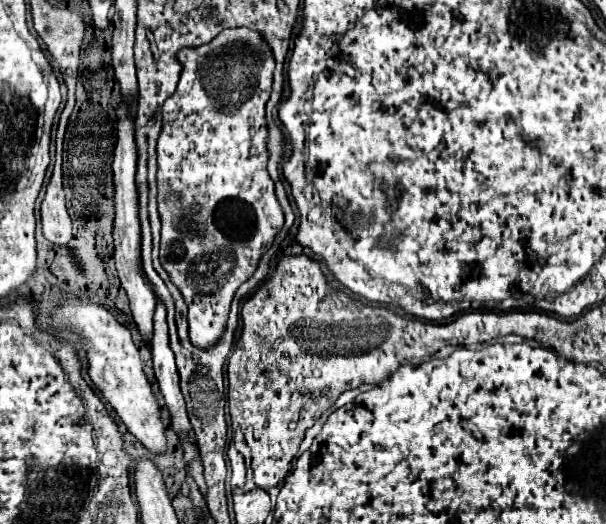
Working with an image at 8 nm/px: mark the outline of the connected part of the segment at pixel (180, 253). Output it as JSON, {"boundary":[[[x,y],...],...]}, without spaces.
{"boundary":[[[234,27],[234,29],[224,29],[218,37],[214,37],[210,43],[200,45],[200,47],[182,47],[178,51],[178,61],[182,65],[182,73],[180,73],[180,81],[176,87],[176,93],[170,95],[162,107],[162,131],[158,137],[158,213],[160,213],[160,221],[162,221],[162,243],[160,243],[160,263],[164,267],[164,271],[168,273],[168,277],[172,277],[172,283],[180,289],[186,305],[188,305],[188,335],[190,335],[190,343],[198,349],[208,349],[212,347],[220,335],[224,335],[224,327],[228,321],[228,311],[230,311],[230,303],[232,297],[236,293],[236,289],[248,281],[256,267],[260,257],[272,247],[274,237],[278,235],[278,231],[284,225],[284,213],[282,207],[276,199],[274,193],[274,183],[268,175],[268,125],[266,125],[266,101],[270,99],[272,93],[272,73],[274,73],[274,55],[272,49],[268,47],[268,41],[264,39],[264,35],[260,31],[248,29],[248,27]]]}

